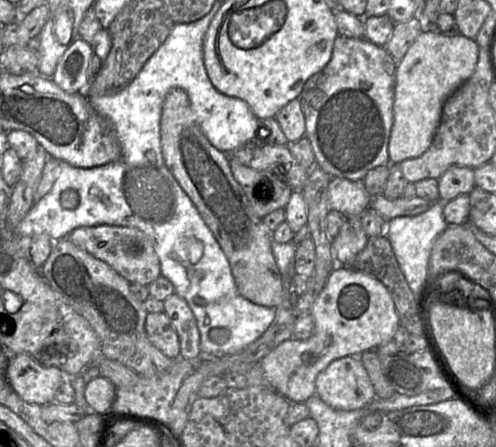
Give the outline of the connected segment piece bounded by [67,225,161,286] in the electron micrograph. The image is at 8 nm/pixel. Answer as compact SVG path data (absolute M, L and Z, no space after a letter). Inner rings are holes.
M111 225L80 227L67 238L80 249L107 263L130 284L149 286L161 276L160 261L150 238L136 228Z

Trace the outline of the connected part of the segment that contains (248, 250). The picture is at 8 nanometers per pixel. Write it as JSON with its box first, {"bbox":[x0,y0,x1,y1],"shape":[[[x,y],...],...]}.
{"bbox":[160,88,285,308],"shape":[[[179,88],[166,96],[160,120],[164,162],[197,208],[227,258],[238,292],[254,304],[277,308],[285,299],[285,281],[272,251],[272,232],[251,208],[232,175],[229,156],[214,147],[203,133],[188,94]]]}

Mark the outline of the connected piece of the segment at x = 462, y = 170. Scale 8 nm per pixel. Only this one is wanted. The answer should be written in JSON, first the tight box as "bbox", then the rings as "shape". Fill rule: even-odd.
{"bbox":[439,166,475,203],"shape":[[[456,166],[448,169],[439,179],[439,195],[443,203],[459,195],[469,195],[475,188],[474,169]]]}

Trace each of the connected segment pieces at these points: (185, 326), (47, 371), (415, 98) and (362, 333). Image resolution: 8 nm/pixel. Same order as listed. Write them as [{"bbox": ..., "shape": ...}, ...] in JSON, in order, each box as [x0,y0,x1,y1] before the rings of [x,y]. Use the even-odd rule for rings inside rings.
[{"bbox":[164,293,201,360],"shape":[[[176,293],[164,301],[165,313],[170,318],[180,340],[180,357],[201,360],[200,333],[197,320],[187,302]]]},{"bbox":[6,353,74,406],"shape":[[[22,353],[17,355],[10,355],[6,367],[6,377],[11,387],[22,400],[30,404],[38,404],[43,406],[54,401],[54,397],[61,383],[65,380],[66,377],[74,376],[67,376],[62,370],[54,366],[45,367],[35,360],[30,354]]]},{"bbox":[388,31,480,164],"shape":[[[422,31],[396,64],[394,85],[394,121],[388,154],[391,164],[417,158],[431,146],[446,100],[474,73],[480,48],[475,39],[463,35],[443,35]]]},{"bbox":[258,263,400,403],"shape":[[[337,263],[310,313],[315,328],[309,339],[286,340],[258,362],[271,388],[291,403],[305,402],[316,393],[316,378],[331,362],[387,344],[400,325],[394,301],[382,282]]]}]

